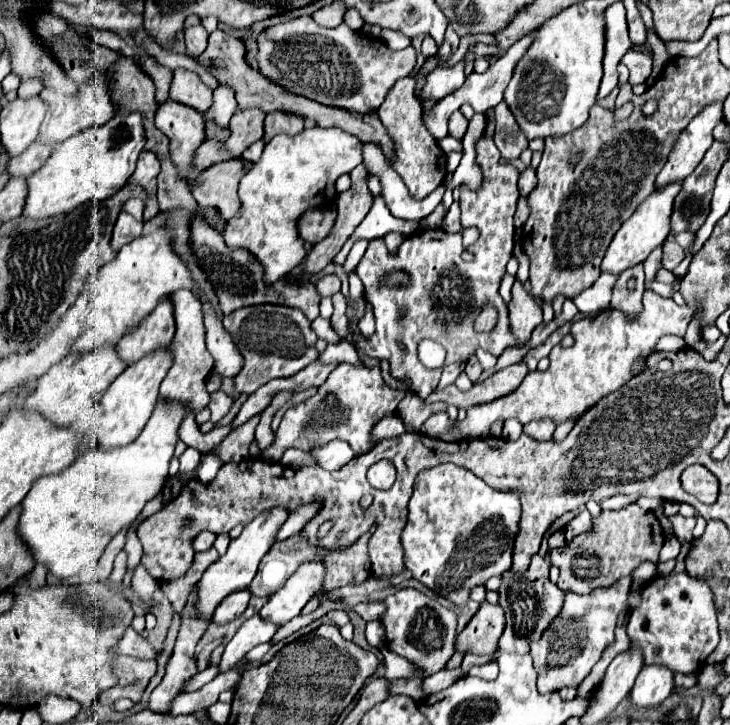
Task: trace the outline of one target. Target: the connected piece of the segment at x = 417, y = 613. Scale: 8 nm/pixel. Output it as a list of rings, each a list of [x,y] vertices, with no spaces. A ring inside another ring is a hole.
[[[415,588],[397,590],[389,598],[385,598],[387,612],[381,618],[385,630],[387,630],[387,646],[391,652],[407,658],[415,668],[419,668],[419,674],[403,680],[391,680],[389,682],[389,694],[405,694],[413,698],[417,704],[425,698],[421,684],[423,678],[439,672],[447,666],[451,656],[455,654],[455,642],[457,642],[457,616],[449,608],[441,606],[437,600],[421,594]]]

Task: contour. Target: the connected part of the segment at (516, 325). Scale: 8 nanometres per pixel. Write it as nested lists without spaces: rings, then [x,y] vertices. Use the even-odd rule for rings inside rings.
[[[515,280],[513,290],[511,290],[511,302],[509,306],[509,318],[511,318],[511,328],[513,334],[521,344],[527,344],[531,338],[531,332],[543,322],[543,312],[537,300],[527,294],[523,284]]]

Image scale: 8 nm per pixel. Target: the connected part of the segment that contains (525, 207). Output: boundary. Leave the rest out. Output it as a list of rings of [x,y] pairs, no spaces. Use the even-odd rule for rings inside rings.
[[[519,198],[517,200],[517,210],[515,210],[515,228],[521,230],[523,224],[529,218],[529,200],[527,198]]]

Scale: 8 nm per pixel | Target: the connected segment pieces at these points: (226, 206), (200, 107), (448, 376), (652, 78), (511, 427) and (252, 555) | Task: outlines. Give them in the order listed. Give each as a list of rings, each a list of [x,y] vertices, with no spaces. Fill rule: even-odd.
[[[239,158],[215,164],[201,174],[201,180],[191,188],[197,206],[213,206],[221,212],[225,220],[233,218],[239,210],[237,184],[241,176],[251,168],[251,162]]]
[[[179,68],[175,70],[173,82],[171,82],[171,100],[191,106],[203,114],[213,104],[213,90],[207,88],[195,72],[187,72]]]
[[[459,361],[445,367],[436,390],[442,390],[443,388],[453,384],[460,373],[464,371],[465,366],[465,361]]]
[[[651,32],[647,34],[647,44],[651,44],[651,50],[653,50],[652,73],[645,82],[647,87],[650,87],[662,75],[665,65],[671,60],[671,56],[667,54],[665,44],[655,40],[655,34],[651,34]]]
[[[507,418],[505,420],[505,428],[503,428],[503,438],[509,438],[509,440],[517,440],[517,436],[523,432],[523,426],[519,424],[519,420],[515,418]]]
[[[271,508],[271,510],[261,512],[251,524],[247,524],[247,526],[243,528],[243,532],[239,534],[239,538],[231,540],[227,552],[205,570],[203,578],[199,580],[199,590],[197,590],[197,598],[199,598],[199,600],[197,600],[197,612],[199,612],[201,616],[205,616],[205,618],[213,616],[217,604],[219,604],[225,596],[229,596],[231,592],[249,588],[249,584],[251,584],[251,580],[253,580],[253,576],[255,576],[255,572],[257,572],[257,566],[259,566],[261,558],[263,558],[263,556],[271,550],[271,546],[275,544],[277,532],[279,532],[279,528],[283,526],[283,522],[287,520],[287,516],[289,516],[289,512],[287,512],[285,508]]]

